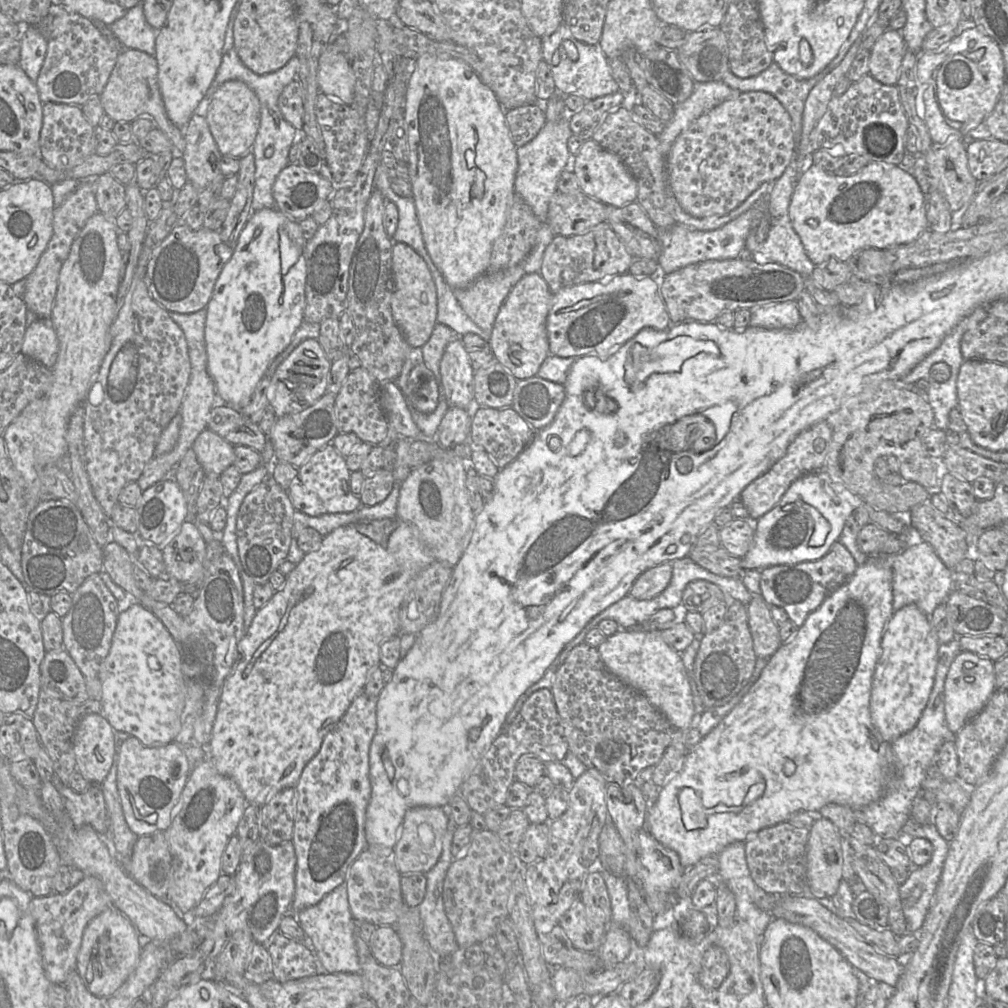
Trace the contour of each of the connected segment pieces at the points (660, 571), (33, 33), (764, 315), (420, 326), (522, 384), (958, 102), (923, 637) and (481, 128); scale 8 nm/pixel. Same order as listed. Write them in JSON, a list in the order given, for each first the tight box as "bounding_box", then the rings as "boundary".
[{"bounding_box":[628,563,672,600],"boundary":[[[663,563],[643,572],[633,583],[628,595],[638,600],[653,599],[670,584],[672,570],[671,563]]]},{"bounding_box":[19,26,47,85],"boundary":[[[36,26],[23,27],[19,66],[36,85],[47,52],[47,40]]]},{"bounding_box":[750,301,804,329],"boundary":[[[796,301],[778,302],[750,310],[750,326],[771,329],[794,329],[804,324]]]},{"bounding_box":[391,242,437,348],"boundary":[[[398,242],[392,249],[393,293],[391,312],[395,324],[411,347],[422,348],[437,324],[437,290],[425,260],[409,245]]]},{"bounding_box":[511,376,565,431],"boundary":[[[533,376],[518,381],[511,407],[537,431],[552,423],[565,396],[563,384]]]},{"bounding_box":[917,26,1005,146],"boundary":[[[978,26],[966,28],[948,43],[918,55],[917,78],[923,88],[925,123],[934,146],[963,138],[994,109],[1005,80],[1003,55]]]},{"bounding_box":[870,605,940,743],"boundary":[[[907,605],[894,612],[882,636],[882,654],[873,675],[870,713],[874,726],[888,743],[916,725],[934,684],[940,644],[929,616],[916,605]]]},{"bounding_box":[405,54,518,289],"boundary":[[[430,54],[420,55],[416,59],[415,69],[410,77],[405,103],[405,122],[408,134],[408,169],[412,186],[412,199],[420,223],[423,240],[427,252],[452,289],[466,288],[478,277],[488,272],[492,247],[502,233],[507,221],[509,208],[515,196],[515,178],[518,169],[516,146],[506,123],[506,112],[500,105],[493,91],[487,87],[474,69],[466,62],[449,58],[441,59]]]}]

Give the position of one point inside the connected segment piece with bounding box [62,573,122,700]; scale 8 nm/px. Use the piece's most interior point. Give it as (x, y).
(88, 627)

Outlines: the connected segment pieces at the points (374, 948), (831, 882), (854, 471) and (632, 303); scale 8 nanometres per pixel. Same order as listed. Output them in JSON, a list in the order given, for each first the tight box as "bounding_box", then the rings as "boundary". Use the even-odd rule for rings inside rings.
[{"bounding_box":[368,926,403,967],"boundary":[[[378,926],[368,943],[374,959],[386,967],[399,967],[403,943],[393,926]]]},{"bounding_box":[806,817,846,898],"boundary":[[[824,817],[810,827],[806,846],[809,894],[815,898],[832,898],[843,879],[846,842],[838,828]]]},{"bounding_box":[821,380,939,515],"boundary":[[[885,380],[865,387],[827,421],[832,428],[832,444],[821,470],[874,509],[908,515],[913,507],[929,501],[929,493],[939,492],[935,490],[938,479],[934,458],[924,448],[924,438],[934,428],[934,412],[926,397],[906,389],[902,380]],[[888,456],[899,460],[900,475],[907,481],[904,485],[887,485],[876,476],[875,461]]]},{"bounding_box":[546,273,670,358],"boundary":[[[630,273],[561,289],[553,295],[546,329],[549,354],[579,358],[611,353],[643,328],[666,330],[670,317],[660,294],[658,277],[637,278]]]}]

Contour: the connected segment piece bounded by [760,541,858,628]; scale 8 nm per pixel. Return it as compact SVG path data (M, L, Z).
M837 541L827 554L818 560L776 565L760 570L761 596L769 606L783 608L789 619L799 628L808 615L815 611L827 597L849 581L857 567L858 564L848 549Z

